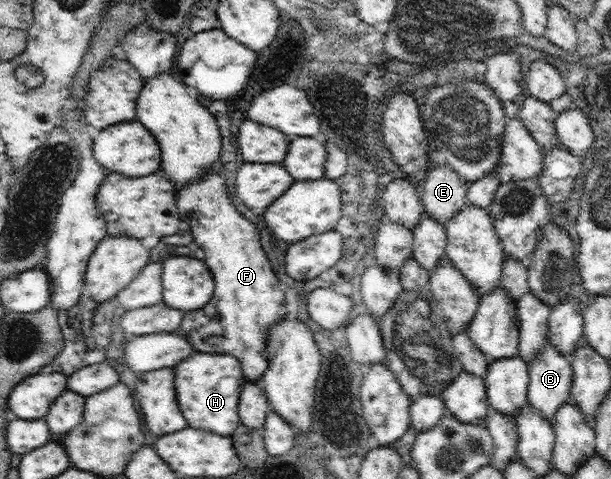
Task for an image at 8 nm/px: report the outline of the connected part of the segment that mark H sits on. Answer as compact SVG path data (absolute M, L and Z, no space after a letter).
M196 351L182 360L176 366L176 398L184 418L188 420L188 426L206 428L216 434L230 436L241 423L238 402L245 379L240 361L229 354Z

